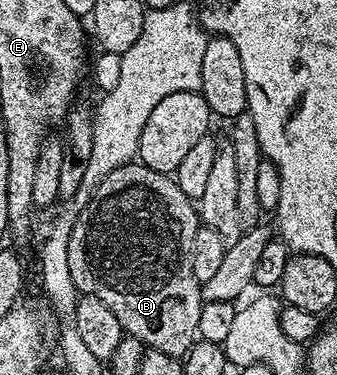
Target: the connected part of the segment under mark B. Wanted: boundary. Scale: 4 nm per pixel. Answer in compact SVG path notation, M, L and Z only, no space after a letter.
M139 161L128 163L124 167L114 169L106 176L92 191L90 201L86 209L82 209L81 216L75 222L74 231L70 234L69 243L69 265L70 276L80 295L93 295L105 305L121 323L121 329L129 336L137 338L144 344L145 348L153 351L161 351L173 357L183 357L192 348L194 340L197 338L198 317L202 306L202 283L196 279L192 268L192 249L194 247L195 233L201 228L200 217L193 200L189 199L186 193L176 183L171 174L155 172Z

